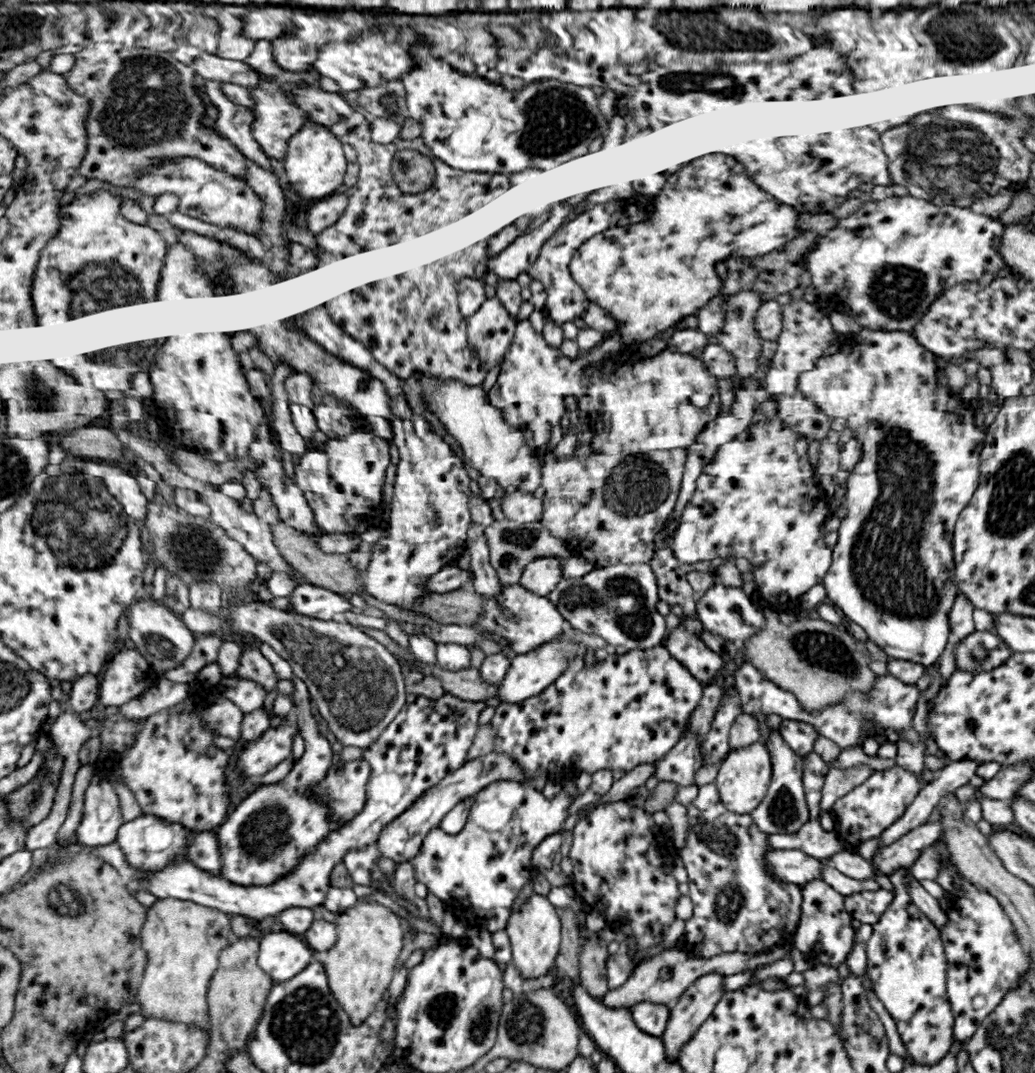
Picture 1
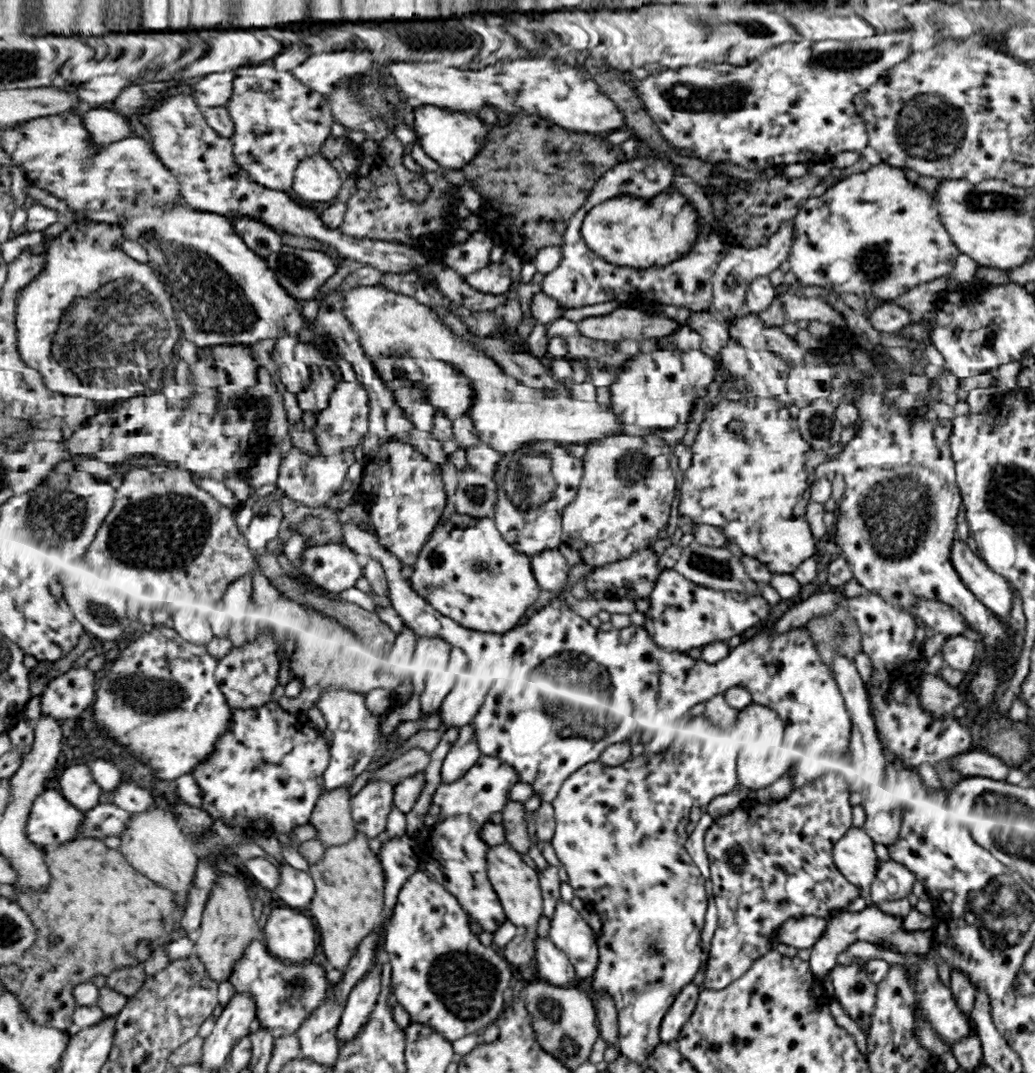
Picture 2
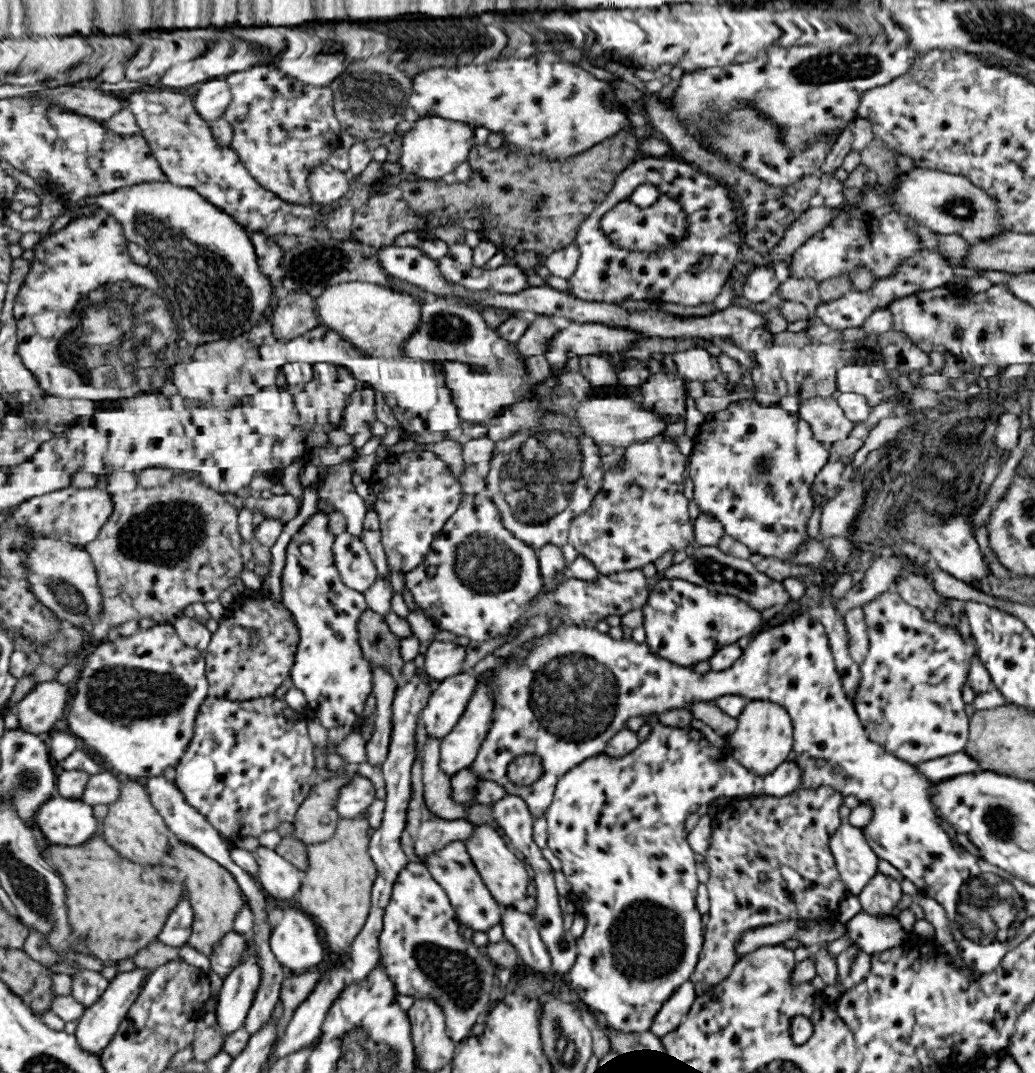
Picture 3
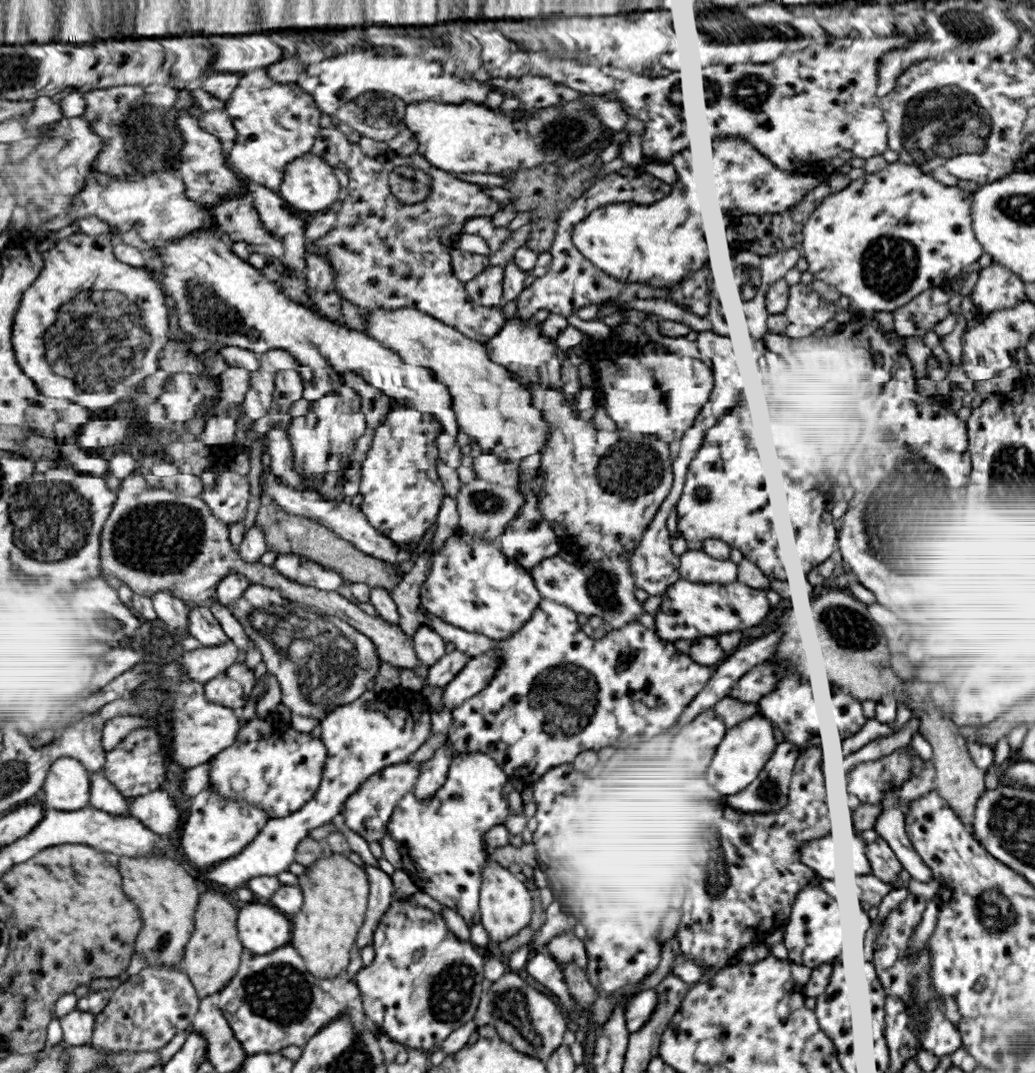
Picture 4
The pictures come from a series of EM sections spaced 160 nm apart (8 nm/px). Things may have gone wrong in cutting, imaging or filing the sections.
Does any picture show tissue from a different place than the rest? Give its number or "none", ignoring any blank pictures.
none

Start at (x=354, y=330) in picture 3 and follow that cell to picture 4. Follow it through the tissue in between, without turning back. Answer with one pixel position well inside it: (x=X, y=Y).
(x=488, y=405)

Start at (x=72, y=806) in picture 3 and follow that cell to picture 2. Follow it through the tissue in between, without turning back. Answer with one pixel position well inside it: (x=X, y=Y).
(x=54, y=821)

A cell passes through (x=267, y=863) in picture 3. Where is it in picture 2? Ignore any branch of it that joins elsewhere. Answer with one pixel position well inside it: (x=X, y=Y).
(x=298, y=889)

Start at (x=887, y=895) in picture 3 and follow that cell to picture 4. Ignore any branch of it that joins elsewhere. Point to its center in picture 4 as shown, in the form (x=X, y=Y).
(x=881, y=858)

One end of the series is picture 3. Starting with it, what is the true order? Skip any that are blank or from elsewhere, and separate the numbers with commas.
3, 2, 4, 1

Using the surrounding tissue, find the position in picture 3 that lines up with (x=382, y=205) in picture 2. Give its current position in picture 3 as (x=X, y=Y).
(x=389, y=207)

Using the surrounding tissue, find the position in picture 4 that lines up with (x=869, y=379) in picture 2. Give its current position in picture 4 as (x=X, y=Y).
(x=883, y=380)

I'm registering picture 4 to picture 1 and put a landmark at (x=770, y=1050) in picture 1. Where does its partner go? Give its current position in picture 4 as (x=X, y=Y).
(x=752, y=1040)

